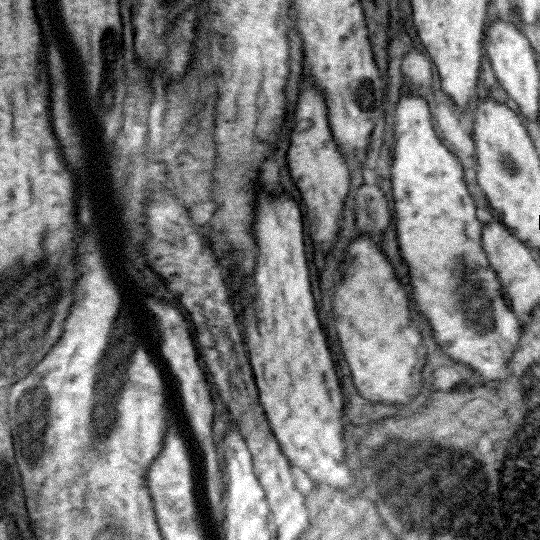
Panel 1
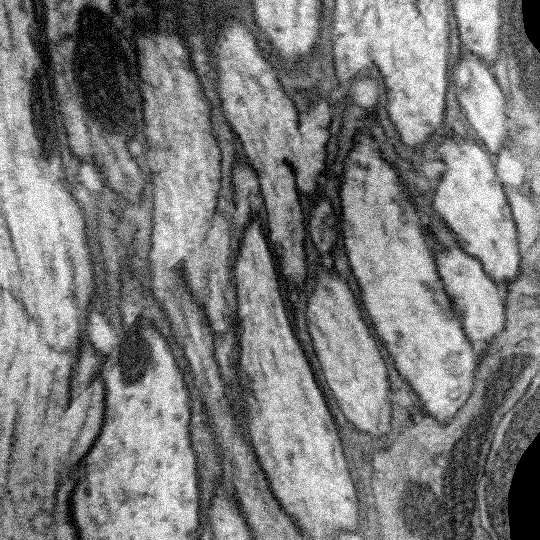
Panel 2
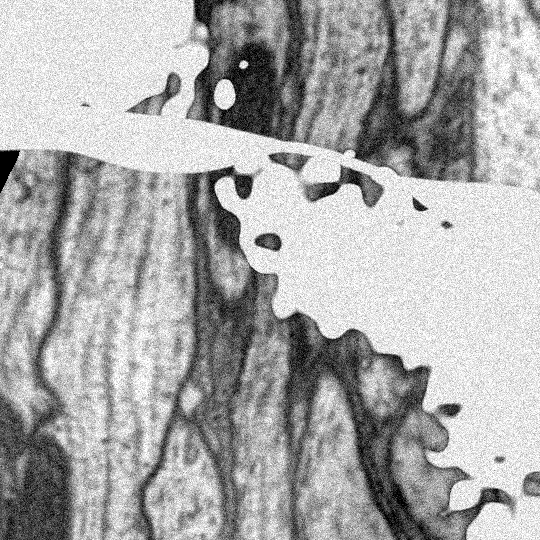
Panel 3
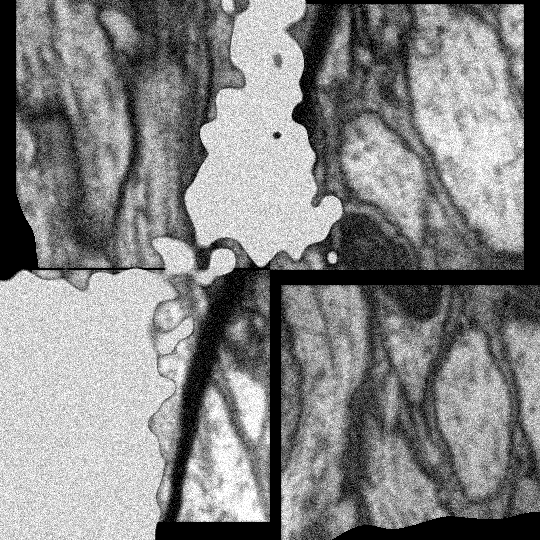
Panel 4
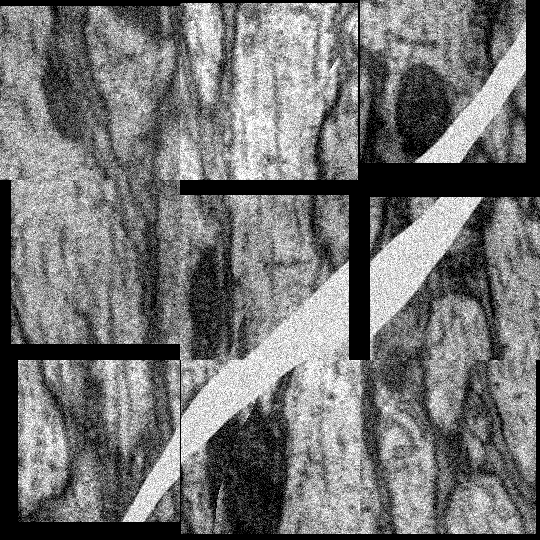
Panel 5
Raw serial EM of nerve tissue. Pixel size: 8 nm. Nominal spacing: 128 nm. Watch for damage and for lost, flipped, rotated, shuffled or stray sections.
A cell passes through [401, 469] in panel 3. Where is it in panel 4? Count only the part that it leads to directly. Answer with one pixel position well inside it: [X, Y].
[474, 413]

